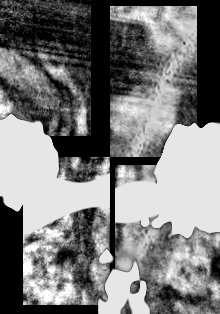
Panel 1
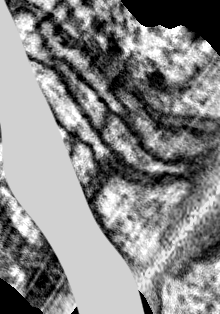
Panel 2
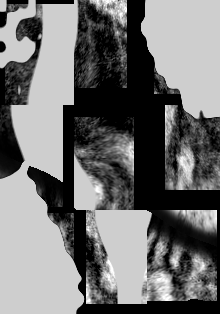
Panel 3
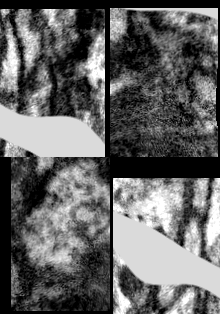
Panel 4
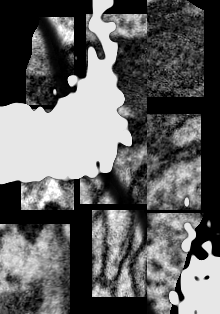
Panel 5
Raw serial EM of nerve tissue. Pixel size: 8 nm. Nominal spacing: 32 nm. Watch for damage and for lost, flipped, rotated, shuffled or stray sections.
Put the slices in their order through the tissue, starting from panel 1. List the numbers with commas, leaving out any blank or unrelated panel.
1, 3, 2, 5, 4

